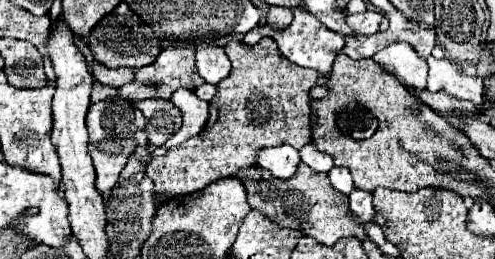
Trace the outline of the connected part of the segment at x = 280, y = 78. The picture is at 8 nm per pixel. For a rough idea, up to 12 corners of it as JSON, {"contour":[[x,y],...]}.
{"contour":[[273,38],[225,46],[231,74],[205,136],[153,156],[161,196],[255,164],[265,146],[311,140],[317,70]]}

